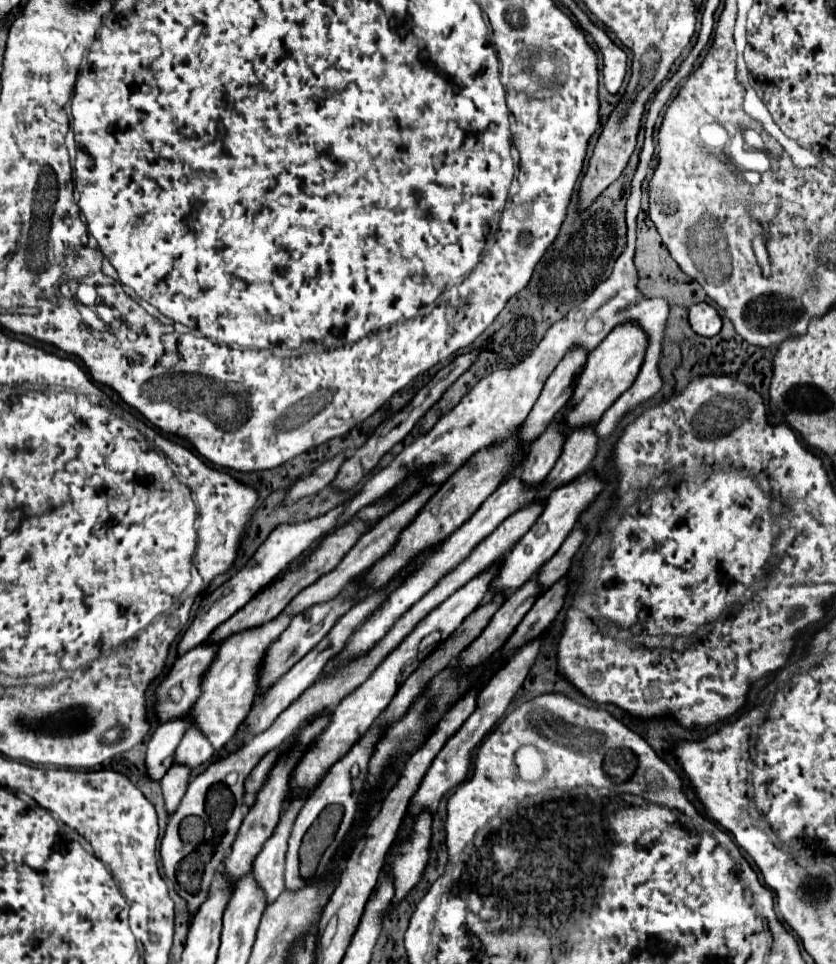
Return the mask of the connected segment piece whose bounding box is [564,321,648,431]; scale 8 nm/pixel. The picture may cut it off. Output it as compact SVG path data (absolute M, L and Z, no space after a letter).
M626 321L626 325L616 325L610 335L598 345L598 349L590 351L590 357L576 379L576 387L572 393L570 403L566 405L566 423L568 431L580 425L588 425L598 421L604 411L634 383L638 377L644 355L646 355L646 331L636 321Z

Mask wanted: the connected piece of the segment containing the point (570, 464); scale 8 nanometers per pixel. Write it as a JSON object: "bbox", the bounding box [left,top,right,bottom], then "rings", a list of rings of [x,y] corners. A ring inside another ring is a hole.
{"bbox":[536,425,598,499],"rings":[[[590,425],[590,429],[582,429],[582,433],[570,433],[560,459],[548,473],[546,485],[536,499],[548,497],[556,487],[576,479],[590,467],[598,449],[598,435],[594,435],[594,429],[596,425]]]}

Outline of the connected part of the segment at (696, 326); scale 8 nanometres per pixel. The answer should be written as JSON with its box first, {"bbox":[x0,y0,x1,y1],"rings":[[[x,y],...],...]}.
{"bbox":[690,303,722,337],"rings":[[[698,303],[690,307],[690,325],[702,337],[714,337],[722,329],[722,317],[710,303]]]}

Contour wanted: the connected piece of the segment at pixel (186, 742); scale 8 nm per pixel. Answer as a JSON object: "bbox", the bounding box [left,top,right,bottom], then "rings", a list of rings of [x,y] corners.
{"bbox":[174,727,216,769],"rings":[[[192,727],[192,729],[188,729],[184,733],[184,737],[182,737],[182,741],[180,741],[178,749],[176,749],[174,761],[196,769],[204,761],[208,761],[214,753],[216,751],[210,745],[210,741],[206,741],[206,735],[198,727]]]}

